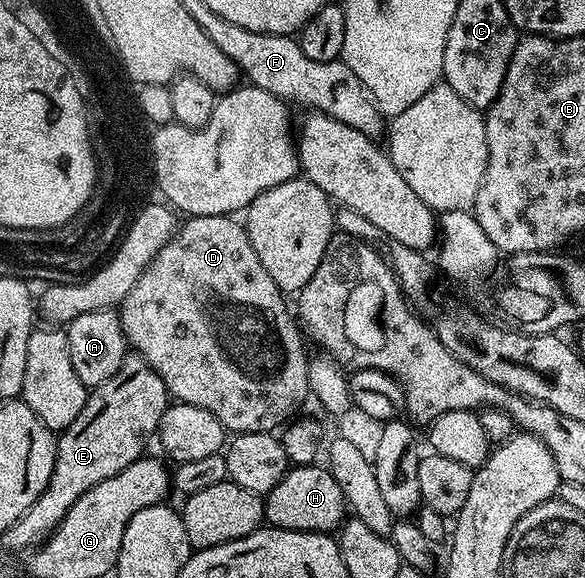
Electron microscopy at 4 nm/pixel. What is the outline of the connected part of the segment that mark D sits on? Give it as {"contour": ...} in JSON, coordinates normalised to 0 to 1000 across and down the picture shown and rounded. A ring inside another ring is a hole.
{"contour":[[[332,372],[318,377],[301,394],[301,407],[289,420],[272,431],[268,441],[251,458],[248,469],[238,479],[229,498],[217,507],[203,529],[207,567],[214,578],[214,592],[232,612],[243,614],[258,638],[279,652],[279,666],[287,673],[291,685],[301,696],[320,701],[340,701],[340,708],[354,708],[374,721],[374,728],[385,737],[386,747],[443,749],[444,746],[472,747],[482,735],[492,734],[509,716],[506,713],[521,697],[521,689],[530,689],[528,675],[528,621],[521,614],[521,600],[515,595],[518,573],[504,550],[503,540],[487,526],[489,512],[463,486],[463,472],[450,465],[443,445],[436,445],[436,431],[429,431],[426,405],[403,377],[390,372],[362,372],[361,375],[340,375]]]}

